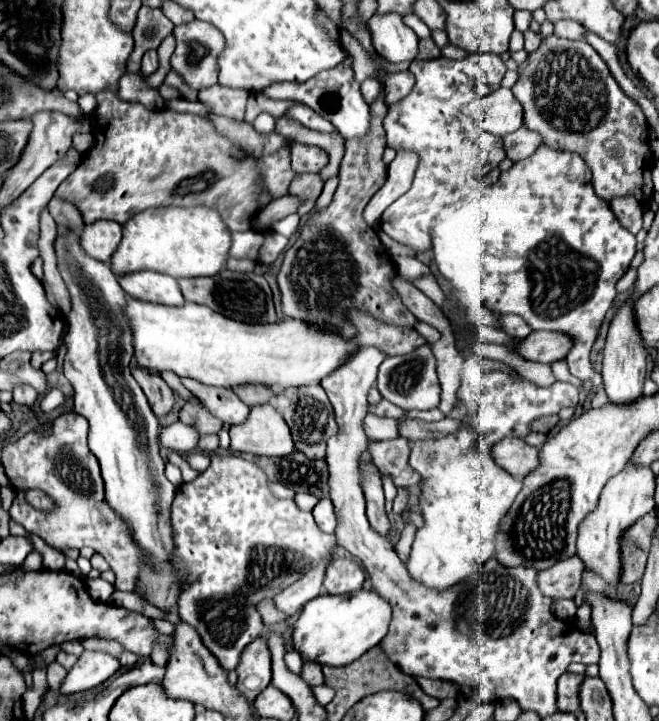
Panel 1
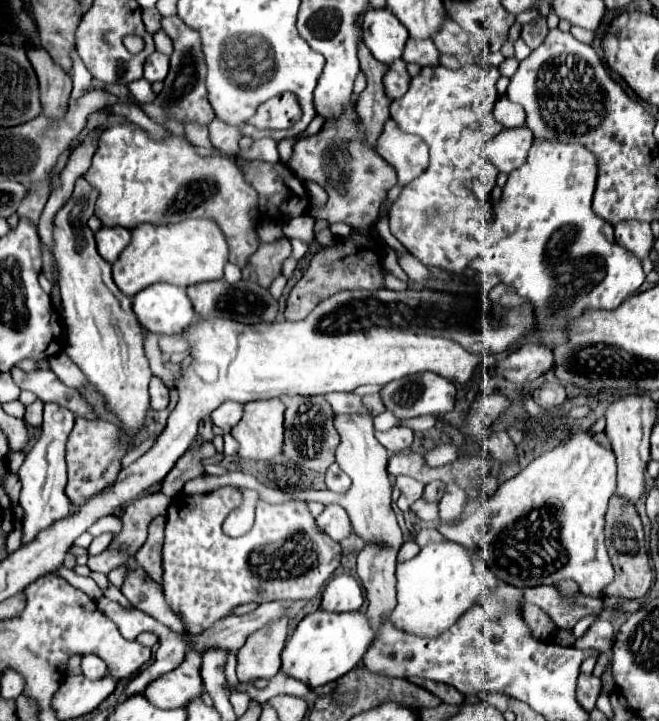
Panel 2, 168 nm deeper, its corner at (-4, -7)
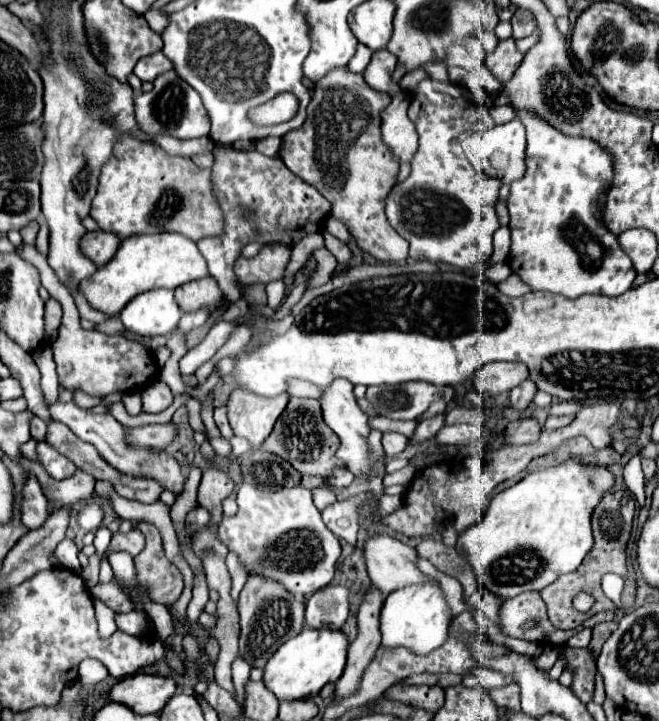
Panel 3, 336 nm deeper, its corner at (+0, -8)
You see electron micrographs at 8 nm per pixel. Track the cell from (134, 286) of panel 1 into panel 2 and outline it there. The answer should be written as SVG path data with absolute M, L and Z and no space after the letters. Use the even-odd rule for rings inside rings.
M152 284L144 288L134 296L132 306L134 314L138 314L138 322L142 322L142 326L146 326L146 330L154 334L178 334L186 330L194 318L194 310L186 296L186 290L172 284Z

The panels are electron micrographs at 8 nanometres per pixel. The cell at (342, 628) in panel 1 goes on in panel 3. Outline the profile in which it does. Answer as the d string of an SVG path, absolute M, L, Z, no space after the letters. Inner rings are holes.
M304 627L296 637L278 647L274 657L264 667L264 683L278 697L278 701L316 697L326 683L336 683L346 667L348 637L334 629Z

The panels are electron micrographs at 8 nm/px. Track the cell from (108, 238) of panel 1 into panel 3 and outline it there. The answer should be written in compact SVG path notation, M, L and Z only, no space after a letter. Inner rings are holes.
M92 231L82 241L82 249L86 251L86 255L90 255L90 259L98 267L106 265L114 257L118 247L120 247L120 237L108 231Z

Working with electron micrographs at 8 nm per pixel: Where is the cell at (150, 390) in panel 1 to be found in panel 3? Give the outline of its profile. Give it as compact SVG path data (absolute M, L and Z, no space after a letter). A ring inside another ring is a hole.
M154 379L148 385L144 385L140 395L142 395L142 411L144 413L160 413L160 411L168 409L174 401L174 395L170 393L168 385L162 383L160 379Z

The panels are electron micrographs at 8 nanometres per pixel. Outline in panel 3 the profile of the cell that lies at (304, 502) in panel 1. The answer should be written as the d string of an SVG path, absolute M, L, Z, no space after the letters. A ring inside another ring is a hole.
M328 487L314 489L314 491L312 491L312 495L314 495L314 505L318 507L318 511L322 511L324 507L328 507L330 503L334 503L334 501L336 501L334 493L332 493Z

